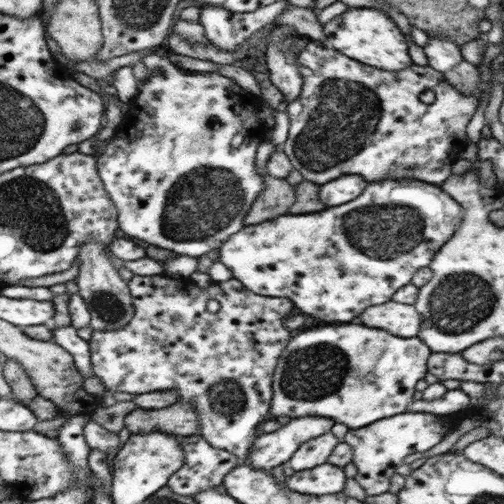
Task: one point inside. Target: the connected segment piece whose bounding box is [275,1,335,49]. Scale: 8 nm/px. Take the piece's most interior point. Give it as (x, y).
(305, 21)

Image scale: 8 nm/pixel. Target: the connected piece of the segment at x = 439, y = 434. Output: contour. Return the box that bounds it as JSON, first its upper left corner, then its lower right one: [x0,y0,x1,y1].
[343,412,466,496]

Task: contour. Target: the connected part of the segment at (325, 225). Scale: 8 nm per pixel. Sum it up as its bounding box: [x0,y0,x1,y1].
[219,179,464,322]

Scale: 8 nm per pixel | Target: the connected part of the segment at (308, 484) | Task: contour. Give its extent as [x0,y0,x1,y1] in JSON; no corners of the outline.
[286,462,346,495]

